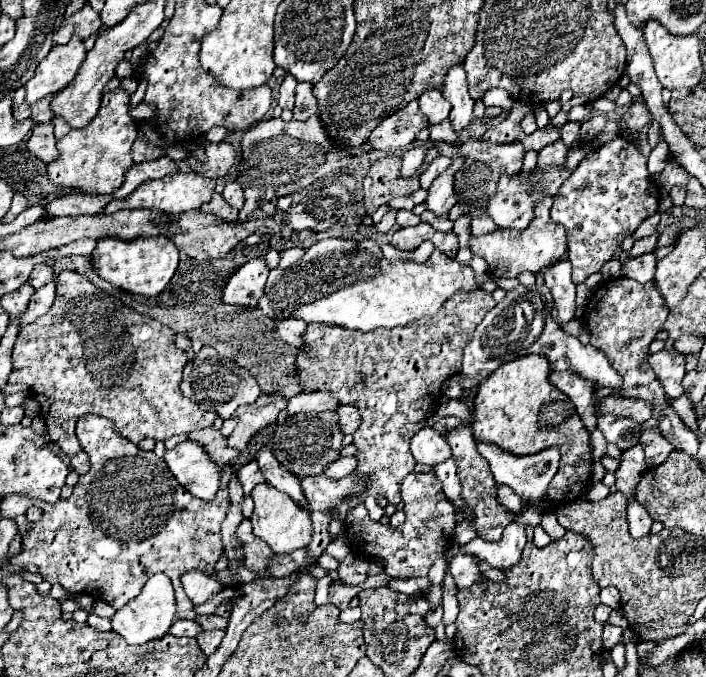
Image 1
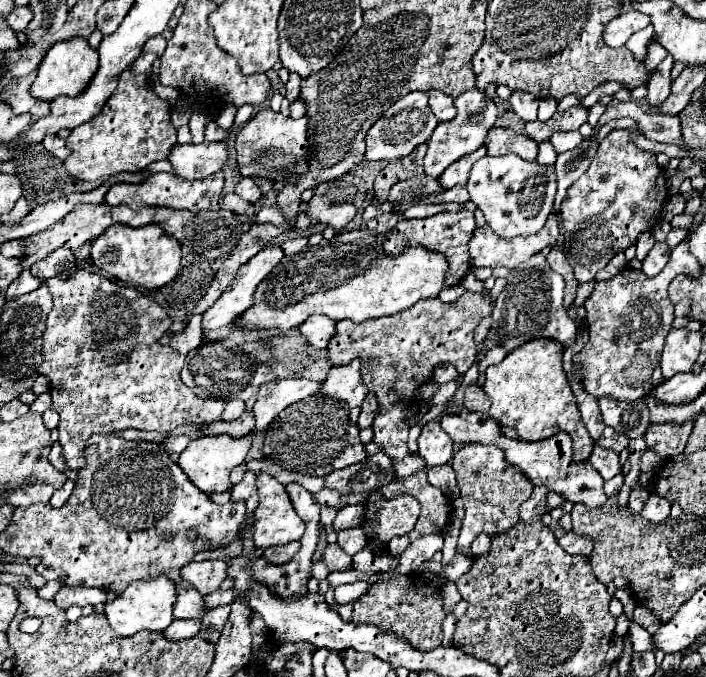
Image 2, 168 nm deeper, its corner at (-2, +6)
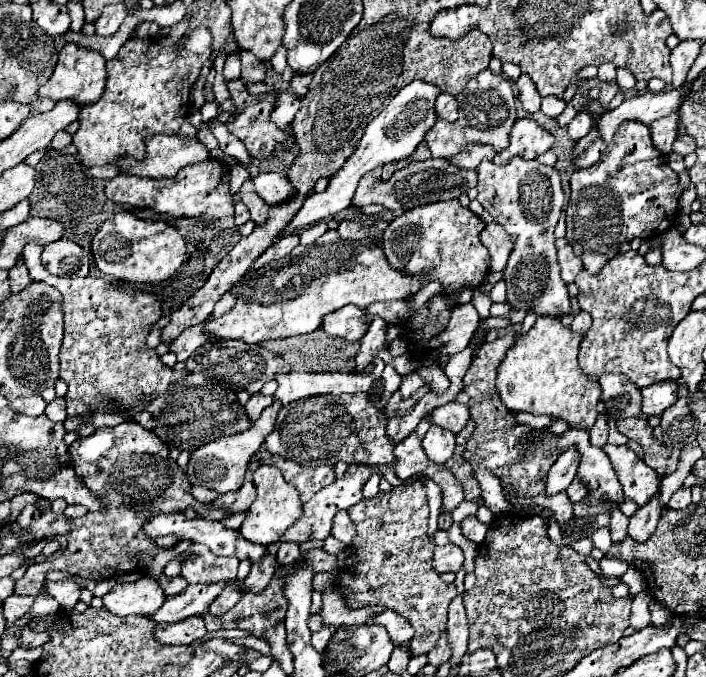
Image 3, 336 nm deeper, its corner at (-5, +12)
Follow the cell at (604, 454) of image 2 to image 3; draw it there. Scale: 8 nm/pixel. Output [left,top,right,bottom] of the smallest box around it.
[603,444,659,506]

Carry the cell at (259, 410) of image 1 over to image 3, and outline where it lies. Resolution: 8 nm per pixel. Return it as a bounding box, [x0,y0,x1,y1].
[275,372,379,404]

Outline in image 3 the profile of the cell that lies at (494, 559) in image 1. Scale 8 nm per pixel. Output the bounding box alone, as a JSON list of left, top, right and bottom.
[545,452,575,496]

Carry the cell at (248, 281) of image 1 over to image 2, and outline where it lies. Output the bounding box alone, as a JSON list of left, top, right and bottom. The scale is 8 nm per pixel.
[202,246,284,330]

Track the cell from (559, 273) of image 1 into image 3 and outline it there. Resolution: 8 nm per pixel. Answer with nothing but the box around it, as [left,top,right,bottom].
[555,238,583,284]

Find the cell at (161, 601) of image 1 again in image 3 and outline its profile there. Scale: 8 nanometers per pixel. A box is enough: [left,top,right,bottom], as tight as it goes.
[103,576,165,618]

